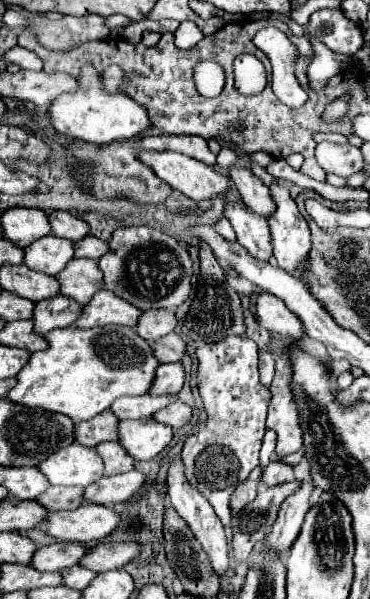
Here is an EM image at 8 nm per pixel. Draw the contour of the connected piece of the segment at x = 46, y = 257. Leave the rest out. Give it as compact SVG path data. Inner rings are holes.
M45 235L33 241L23 251L25 251L23 263L29 269L39 269L41 273L47 275L57 275L73 259L73 241Z

